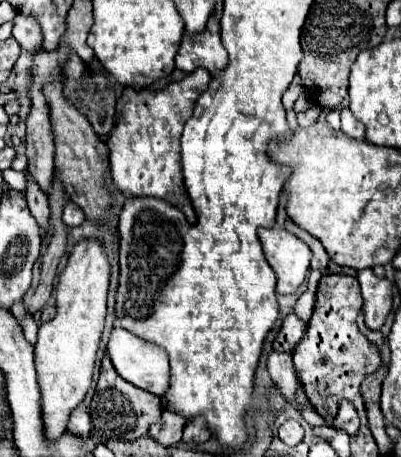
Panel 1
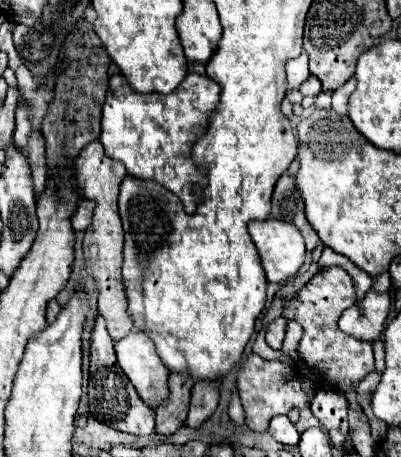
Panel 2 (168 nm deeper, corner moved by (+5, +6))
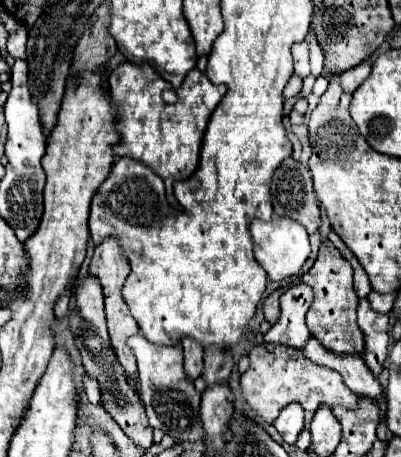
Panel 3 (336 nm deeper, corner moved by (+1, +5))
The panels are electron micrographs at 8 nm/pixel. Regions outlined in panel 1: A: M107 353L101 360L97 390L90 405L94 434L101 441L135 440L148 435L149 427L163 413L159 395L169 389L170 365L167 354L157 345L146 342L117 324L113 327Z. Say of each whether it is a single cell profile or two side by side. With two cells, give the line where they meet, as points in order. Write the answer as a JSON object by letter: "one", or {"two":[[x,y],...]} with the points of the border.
{"A":{"two":[[105,355],[109,358],[112,368],[122,379],[158,395]]}}

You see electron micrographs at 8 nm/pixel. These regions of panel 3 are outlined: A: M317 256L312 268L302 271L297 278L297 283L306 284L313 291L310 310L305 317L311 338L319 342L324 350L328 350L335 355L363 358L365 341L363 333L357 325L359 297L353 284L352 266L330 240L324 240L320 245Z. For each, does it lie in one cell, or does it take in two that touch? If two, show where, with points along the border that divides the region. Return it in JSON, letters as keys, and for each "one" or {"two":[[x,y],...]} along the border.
{"A":"one"}

